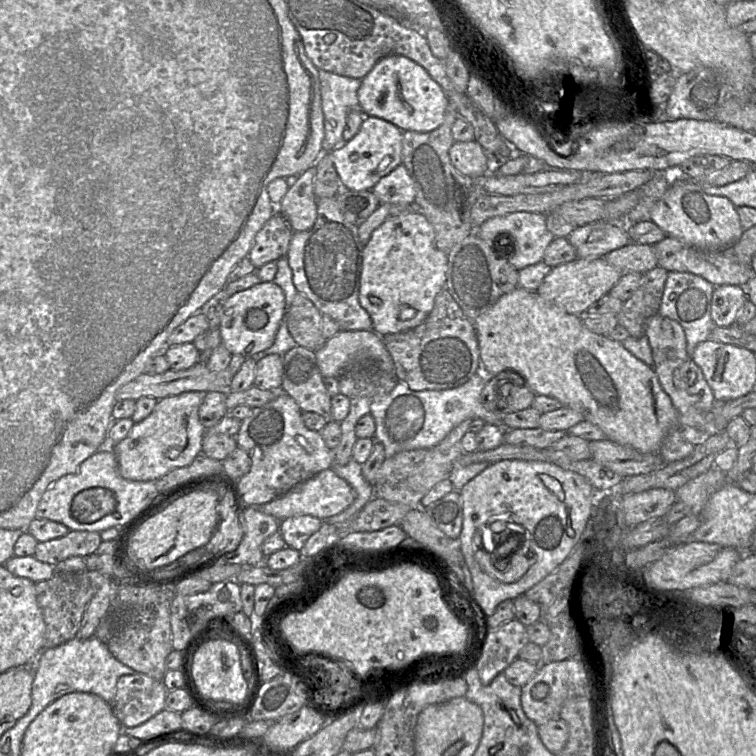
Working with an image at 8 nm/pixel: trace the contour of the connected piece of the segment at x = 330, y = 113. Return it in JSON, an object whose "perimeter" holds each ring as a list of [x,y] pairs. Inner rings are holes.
{"perimeter":[[[318,71],[324,117],[323,152],[331,152],[343,142],[342,134],[350,110],[361,110],[357,92],[361,79]]]}

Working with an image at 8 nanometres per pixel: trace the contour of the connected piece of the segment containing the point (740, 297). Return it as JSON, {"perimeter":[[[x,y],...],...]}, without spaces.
{"perimeter":[[[716,286],[711,300],[711,318],[714,325],[718,327],[735,325],[739,311],[747,299],[745,287]]]}

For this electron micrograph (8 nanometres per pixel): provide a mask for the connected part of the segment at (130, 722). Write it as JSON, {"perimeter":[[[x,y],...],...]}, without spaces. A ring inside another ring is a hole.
{"perimeter":[[[138,673],[121,676],[116,685],[114,714],[123,727],[136,727],[164,710],[168,690],[162,680]]]}

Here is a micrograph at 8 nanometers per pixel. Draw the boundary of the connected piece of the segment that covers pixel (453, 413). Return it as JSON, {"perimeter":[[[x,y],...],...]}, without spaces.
{"perimeter":[[[478,371],[459,387],[423,391],[411,390],[406,382],[398,381],[389,394],[376,398],[370,407],[376,424],[375,442],[384,446],[385,456],[388,458],[402,451],[436,446],[465,419],[481,419],[508,431],[503,423],[503,415],[506,414],[495,414],[486,409],[481,402],[481,393],[487,379],[482,371]]]}

